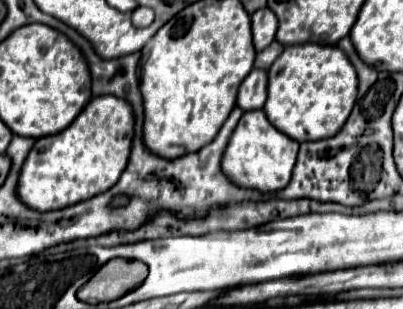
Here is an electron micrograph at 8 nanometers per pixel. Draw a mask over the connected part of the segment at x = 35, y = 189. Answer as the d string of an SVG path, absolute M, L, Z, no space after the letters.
M98 95L84 107L70 127L56 135L40 137L22 167L18 181L20 199L38 211L62 209L108 191L126 169L134 139L134 109L126 99Z

